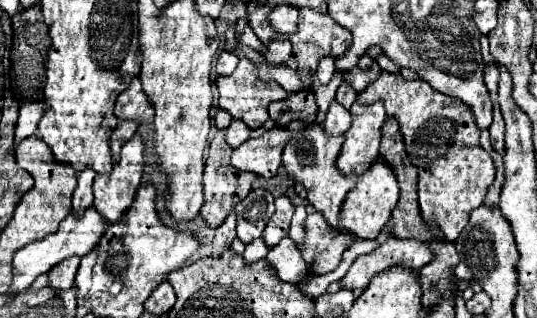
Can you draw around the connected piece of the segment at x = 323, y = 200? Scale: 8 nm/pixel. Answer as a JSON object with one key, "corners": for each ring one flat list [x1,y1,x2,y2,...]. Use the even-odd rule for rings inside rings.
{"corners":[[291,122,287,126,291,140,285,146,283,164,289,174,295,176,297,182,303,182,307,188,307,202,325,216,327,224,337,232,339,230,339,210,347,194,353,190,357,178,345,178,343,174,337,174,337,168,333,166,333,158,337,158,337,150,341,150,341,138,329,138,325,134,323,126,311,124,305,126,303,122]]}

